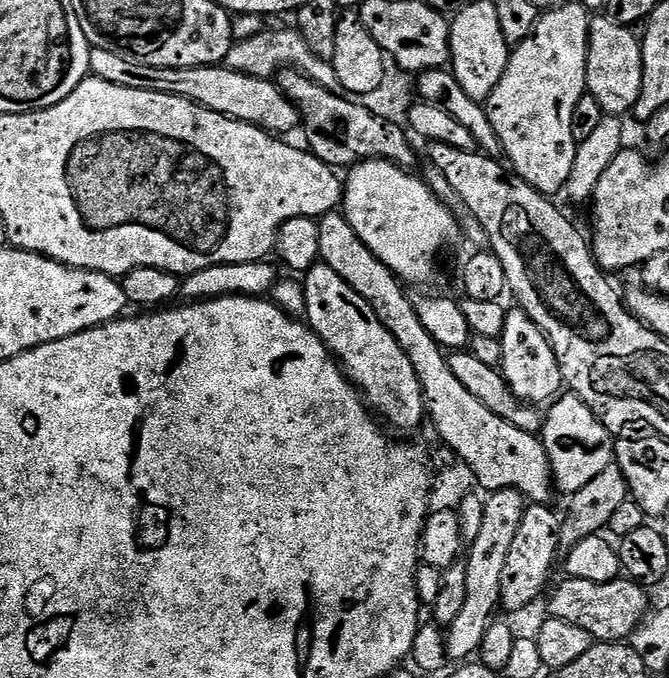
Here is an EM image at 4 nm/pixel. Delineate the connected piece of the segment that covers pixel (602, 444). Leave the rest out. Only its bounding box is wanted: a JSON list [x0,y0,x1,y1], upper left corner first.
[538,394,614,494]

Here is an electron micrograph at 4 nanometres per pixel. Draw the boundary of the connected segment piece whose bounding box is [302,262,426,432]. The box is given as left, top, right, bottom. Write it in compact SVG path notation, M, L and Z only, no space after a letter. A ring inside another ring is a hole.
M323 262L313 264L304 272L302 283L308 327L328 347L365 405L381 421L388 420L389 426L400 432L425 423L425 400L418 375L393 334L378 320L370 303Z

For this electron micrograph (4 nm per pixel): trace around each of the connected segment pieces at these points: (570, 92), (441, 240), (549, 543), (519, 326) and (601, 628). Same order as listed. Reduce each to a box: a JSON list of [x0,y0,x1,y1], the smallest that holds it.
[[486,2,589,198],[342,160,456,286],[500,503,558,612],[500,308,563,404],[547,578,650,642]]

